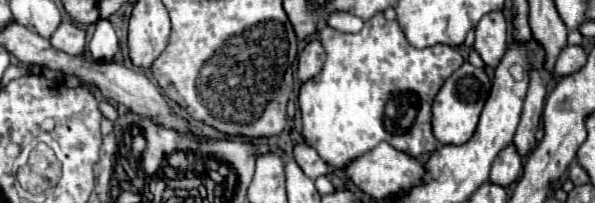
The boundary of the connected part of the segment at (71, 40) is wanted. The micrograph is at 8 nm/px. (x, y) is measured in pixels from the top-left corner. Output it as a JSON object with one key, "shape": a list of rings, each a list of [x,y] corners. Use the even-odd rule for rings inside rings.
{"shape":[[[62,22],[50,42],[56,50],[64,50],[66,54],[80,56],[86,52],[86,32],[74,22]]]}

